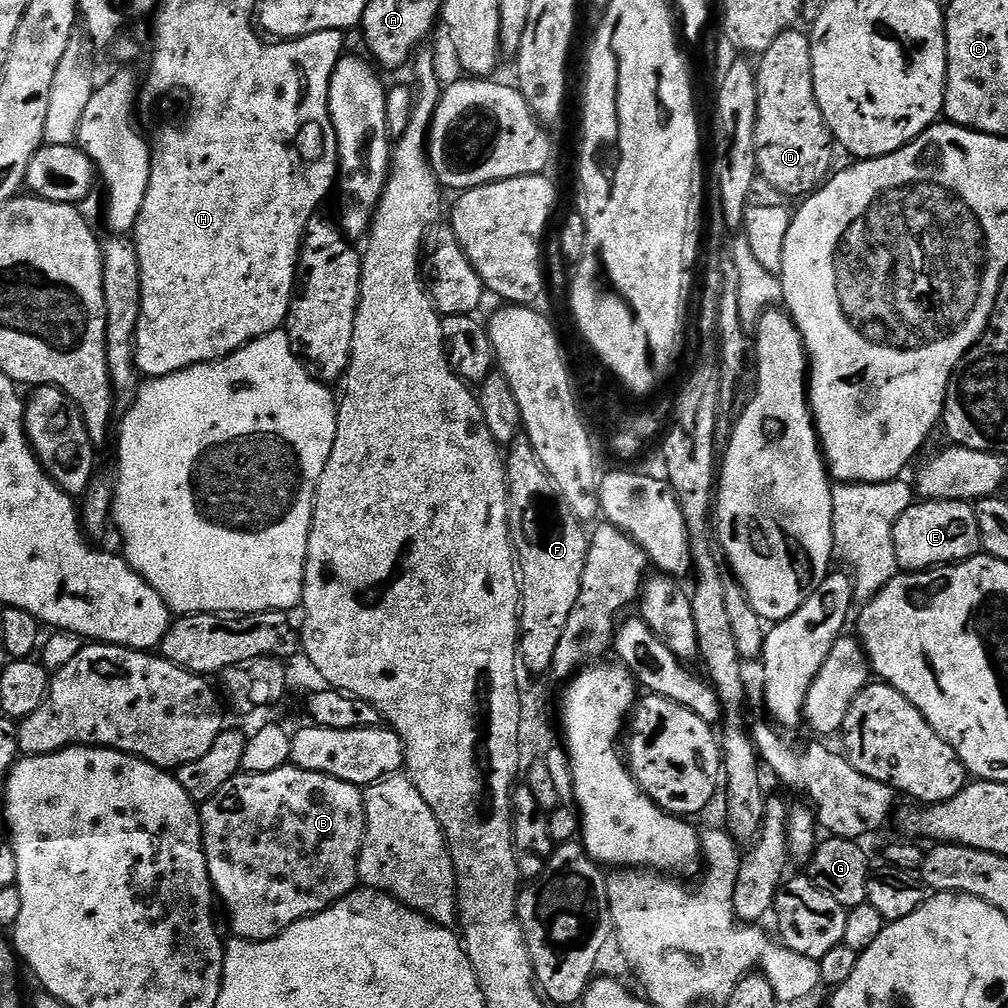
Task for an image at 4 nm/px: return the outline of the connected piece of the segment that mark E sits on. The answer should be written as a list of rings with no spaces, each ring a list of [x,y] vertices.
[[[963,500],[913,502],[898,518],[893,529],[893,542],[899,567],[909,572],[959,564],[981,551],[976,509]]]

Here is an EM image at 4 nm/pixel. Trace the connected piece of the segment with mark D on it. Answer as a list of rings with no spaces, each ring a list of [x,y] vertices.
[[[789,30],[778,34],[778,38],[774,38],[774,42],[767,50],[759,57],[760,64],[756,68],[756,89],[760,91],[758,94],[758,108],[760,110],[760,118],[756,123],[756,166],[759,175],[772,188],[777,188],[780,192],[785,192],[788,196],[800,196],[799,198],[807,197],[809,194],[816,191],[821,184],[825,183],[833,175],[834,167],[832,163],[836,160],[837,149],[834,147],[832,139],[832,131],[828,128],[828,122],[822,110],[818,98],[814,94],[814,66],[812,65],[812,42],[807,31],[796,32],[797,30]]]

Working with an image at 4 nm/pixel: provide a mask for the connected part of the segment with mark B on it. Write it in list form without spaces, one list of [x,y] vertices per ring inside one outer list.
[[[289,762],[278,770],[270,770],[270,774],[254,774],[244,772],[236,776],[214,798],[203,801],[199,805],[200,825],[204,827],[204,853],[210,870],[212,887],[215,895],[224,903],[228,911],[228,924],[232,927],[231,935],[238,940],[269,940],[274,938],[283,928],[289,928],[307,916],[318,914],[322,910],[331,908],[344,896],[356,891],[360,880],[360,847],[364,841],[364,831],[368,825],[368,816],[364,813],[364,794],[361,785],[342,782],[333,776],[318,774],[310,770],[302,770]]]

